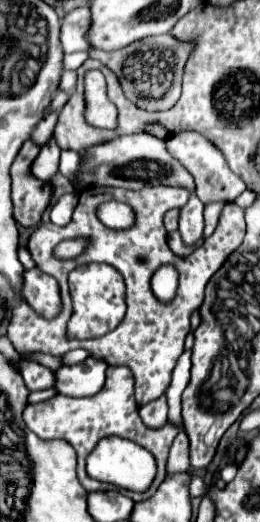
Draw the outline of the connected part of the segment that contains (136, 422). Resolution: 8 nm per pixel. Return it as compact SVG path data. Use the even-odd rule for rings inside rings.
M108 367L106 383L104 383L102 391L96 397L76 399L76 397L56 395L56 397L48 399L48 401L28 405L24 409L24 421L26 421L28 429L34 431L40 439L66 439L76 449L76 453L78 453L78 477L80 477L80 483L82 483L82 487L86 491L110 491L110 489L116 489L116 491L124 493L126 497L130 497L132 501L150 499L154 495L154 491L158 489L158 485L164 481L164 477L166 477L166 459L168 459L170 445L172 445L174 437L178 435L178 431L182 429L180 425L174 425L170 421L166 421L166 425L160 427L160 429L150 429L150 427L146 427L142 423L142 419L138 415L138 403L134 399L134 377L128 371L128 367ZM108 435L118 435L118 437L136 441L138 445L142 445L144 449L148 449L156 457L158 473L156 473L156 479L152 481L152 487L148 491L144 491L144 493L130 493L128 495L120 487L114 487L110 483L94 481L94 479L90 479L86 475L84 453L90 453L96 447L96 443L102 437L108 437Z

